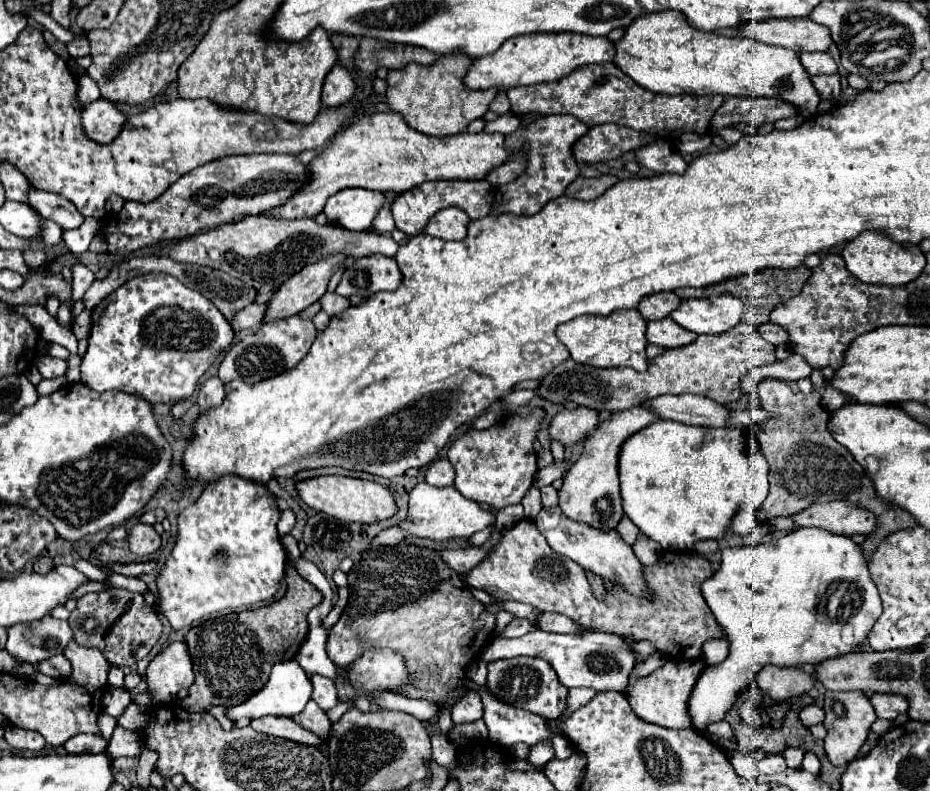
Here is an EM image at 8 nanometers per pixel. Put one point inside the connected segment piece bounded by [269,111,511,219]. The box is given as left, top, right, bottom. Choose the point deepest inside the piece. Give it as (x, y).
(380, 152)

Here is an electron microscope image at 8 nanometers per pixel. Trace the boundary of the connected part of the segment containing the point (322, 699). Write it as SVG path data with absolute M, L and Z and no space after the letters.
M311 675L311 683L313 683L313 695L311 699L323 709L331 709L337 703L337 689L335 683L329 677L323 675Z

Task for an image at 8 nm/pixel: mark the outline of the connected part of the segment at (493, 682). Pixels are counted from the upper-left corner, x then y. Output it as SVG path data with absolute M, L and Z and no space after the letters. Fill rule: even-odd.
M511 657L511 659L493 661L489 665L487 689L495 697L501 697L501 701L515 705L519 709L531 711L535 715L541 715L549 721L563 715L567 707L567 687L559 683L555 669L551 669L547 661L535 659L535 657Z

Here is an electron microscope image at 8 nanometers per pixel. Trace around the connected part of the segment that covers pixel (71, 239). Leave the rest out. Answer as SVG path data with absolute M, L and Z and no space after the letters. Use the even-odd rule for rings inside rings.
M85 219L85 223L79 229L65 231L63 237L71 251L87 251L95 231L97 231L97 219Z

